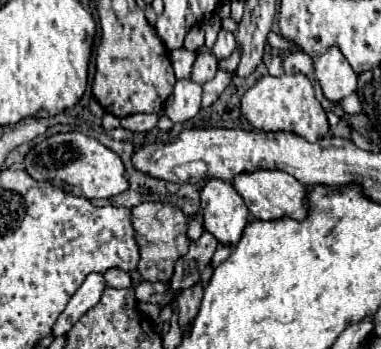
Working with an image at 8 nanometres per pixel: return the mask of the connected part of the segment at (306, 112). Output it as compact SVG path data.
M294 74L294 76L264 76L260 78L252 88L246 90L242 98L242 114L246 120L258 128L258 130L270 130L270 132L294 132L306 138L308 142L316 142L324 136L328 136L328 120L322 104L314 96L312 80L304 74Z

